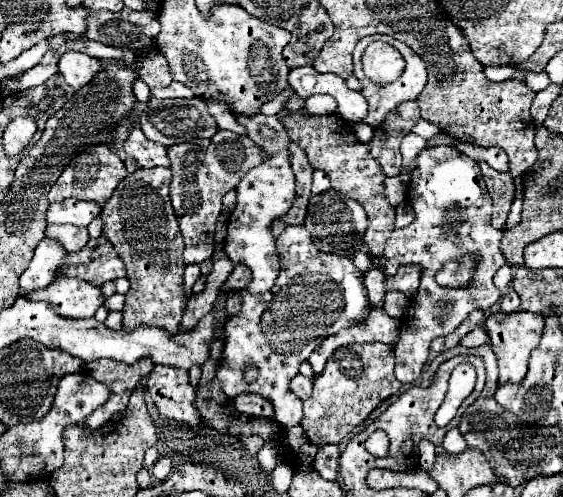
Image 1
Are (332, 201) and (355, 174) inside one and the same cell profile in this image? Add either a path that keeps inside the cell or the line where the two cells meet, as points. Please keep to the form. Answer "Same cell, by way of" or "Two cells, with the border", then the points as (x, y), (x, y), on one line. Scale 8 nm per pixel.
Two cells, with the border (331, 187), (340, 192), (340, 194), (345, 194), (348, 198), (357, 200), (358, 204), (366, 211), (369, 220), (368, 227), (363, 235), (364, 247)

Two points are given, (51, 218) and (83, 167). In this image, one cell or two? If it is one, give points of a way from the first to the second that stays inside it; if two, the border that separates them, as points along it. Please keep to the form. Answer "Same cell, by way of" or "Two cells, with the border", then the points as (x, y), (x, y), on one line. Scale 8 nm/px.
Two cells, with the border (49, 203), (63, 202), (64, 200), (75, 198), (76, 200), (95, 202), (96, 204), (99, 204), (102, 207)

